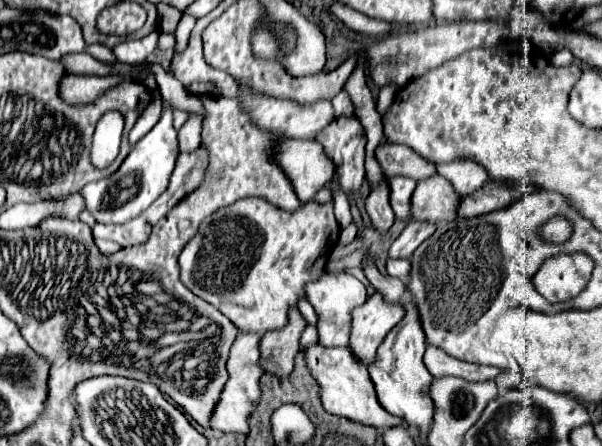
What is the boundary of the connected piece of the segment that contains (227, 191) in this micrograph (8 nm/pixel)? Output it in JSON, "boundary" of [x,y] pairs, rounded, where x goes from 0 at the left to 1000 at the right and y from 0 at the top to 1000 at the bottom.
{"boundary":[[[332,215],[332,224],[339,229],[339,242],[346,251],[342,269],[339,269],[339,291],[336,291],[336,323],[346,327],[346,345],[349,345],[349,377],[346,377],[346,399],[339,408],[339,417],[332,417],[332,426],[322,426],[312,444],[306,444],[306,453],[299,453],[296,462],[289,462],[266,498],[262,507],[256,507],[246,543],[239,543],[229,556],[209,561],[206,578],[213,587],[213,578],[226,578],[229,583],[229,601],[243,614],[266,614],[266,637],[272,646],[272,655],[286,659],[289,668],[296,668],[299,677],[309,677],[319,695],[326,695],[336,709],[346,709],[352,722],[359,722],[362,731],[369,731],[369,767],[362,776],[362,816],[355,825],[355,852],[342,865],[339,883],[326,883],[326,888],[312,888],[302,879],[286,879],[286,892],[339,960],[349,960],[349,933],[365,897],[365,883],[379,857],[379,830],[375,830],[375,807],[379,807],[379,789],[395,753],[395,735],[365,700],[359,695],[352,682],[339,677],[336,668],[329,668],[326,659],[319,659],[302,632],[299,632],[299,596],[296,596],[296,574],[302,565],[302,556],[312,547],[312,538],[319,529],[326,529],[329,507],[339,489],[346,489],[349,480],[355,480],[359,471],[392,453],[395,444],[405,439],[435,439],[445,444],[445,453],[452,453],[455,462],[465,462],[468,471],[478,475],[492,475],[502,453],[495,448],[485,408],[478,404],[478,395],[472,390],[472,381],[455,363],[455,332],[462,323],[468,323],[475,309],[465,296],[442,296],[432,291],[422,269],[402,247],[399,224],[395,220]]]}

